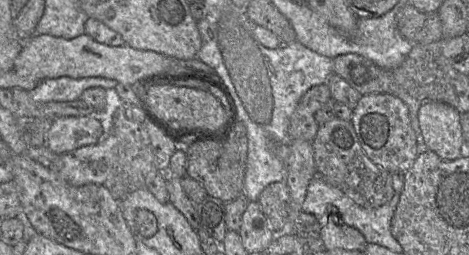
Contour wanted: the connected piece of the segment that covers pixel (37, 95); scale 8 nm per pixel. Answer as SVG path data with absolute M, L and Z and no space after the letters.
M59 77L41 80L28 92L31 99L37 102L68 102L78 100L88 88L101 87L105 90L114 90L117 84L115 80L100 77Z

